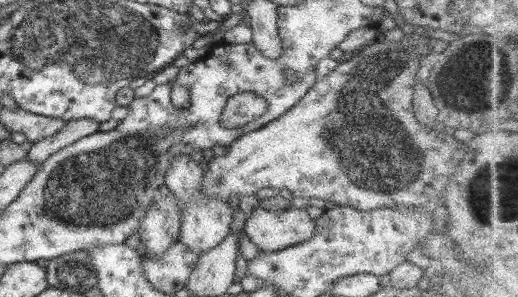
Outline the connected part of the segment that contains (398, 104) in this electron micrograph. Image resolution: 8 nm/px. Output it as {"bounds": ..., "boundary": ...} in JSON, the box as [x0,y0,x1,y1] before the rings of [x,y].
{"bounds":[201,28,452,214],"boundary":[[[420,28],[412,33],[412,37],[406,35],[402,41],[386,41],[379,38],[364,46],[352,59],[339,63],[333,72],[329,72],[323,78],[317,78],[316,83],[302,96],[302,99],[293,108],[283,113],[283,116],[272,120],[269,124],[264,125],[263,128],[245,133],[241,138],[238,138],[228,146],[228,152],[225,152],[222,156],[216,155],[210,163],[203,165],[203,185],[201,185],[201,192],[205,196],[215,198],[215,200],[227,202],[233,196],[238,196],[241,199],[243,196],[256,194],[263,188],[276,188],[279,190],[287,189],[293,193],[294,197],[333,201],[337,205],[350,207],[359,211],[373,211],[379,208],[395,208],[395,210],[403,210],[403,208],[415,210],[417,208],[423,209],[427,214],[433,212],[433,208],[437,208],[437,205],[439,205],[437,194],[443,192],[445,195],[447,182],[451,178],[449,152],[452,149],[452,140],[442,132],[436,133],[431,128],[420,124],[416,119],[412,103],[420,57],[426,55],[433,58],[433,52],[429,48],[429,44],[431,44],[430,37],[431,31],[428,31],[426,28]]]}

